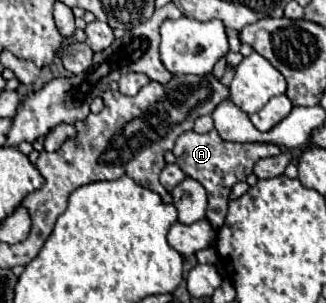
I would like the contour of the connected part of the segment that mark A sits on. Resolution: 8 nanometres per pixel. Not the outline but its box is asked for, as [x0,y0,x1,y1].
[172,130,280,230]

